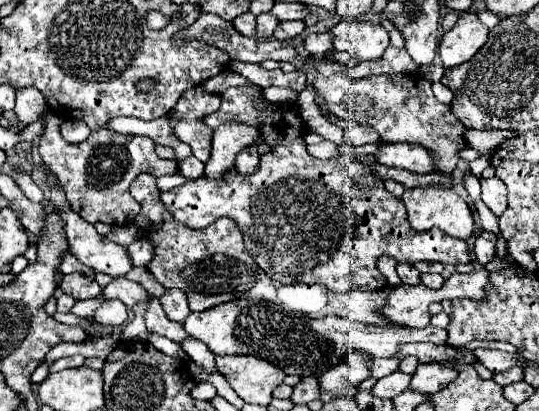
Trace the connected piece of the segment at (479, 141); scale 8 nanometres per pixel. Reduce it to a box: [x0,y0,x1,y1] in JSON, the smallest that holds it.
[468,129,518,157]

